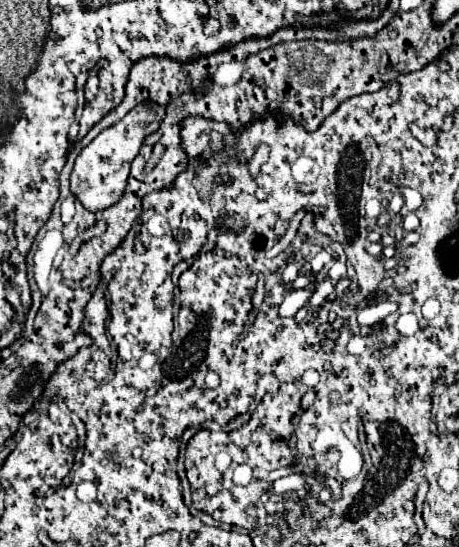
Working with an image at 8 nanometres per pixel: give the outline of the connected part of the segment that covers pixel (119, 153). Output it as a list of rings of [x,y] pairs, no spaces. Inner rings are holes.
[[[141,104],[135,106],[117,124],[113,124],[111,128],[105,128],[75,160],[75,168],[71,174],[71,192],[89,212],[107,210],[121,200],[121,196],[127,188],[127,178],[129,178],[129,168],[131,168],[133,158],[139,154],[145,138],[159,128],[159,118],[155,122],[149,120],[147,128],[139,126],[139,122],[137,122],[139,110],[141,110]]]

